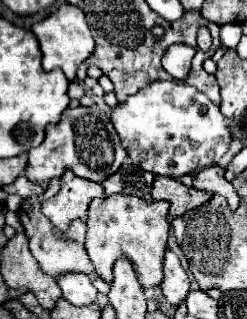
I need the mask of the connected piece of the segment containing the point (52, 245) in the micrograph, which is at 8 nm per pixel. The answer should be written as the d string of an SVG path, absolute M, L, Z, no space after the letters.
M52 180L48 190L40 196L30 196L26 198L22 204L20 204L20 210L18 210L18 216L20 216L20 222L24 226L24 232L30 240L30 250L32 254L36 256L40 268L50 274L50 276L60 276L60 274L66 274L66 272L84 272L84 274L94 274L94 266L86 254L86 248L80 240L66 240L64 234L60 236L60 232L52 226L52 222L40 212L40 204L46 200L46 198L52 198L60 188L60 182L58 180Z

